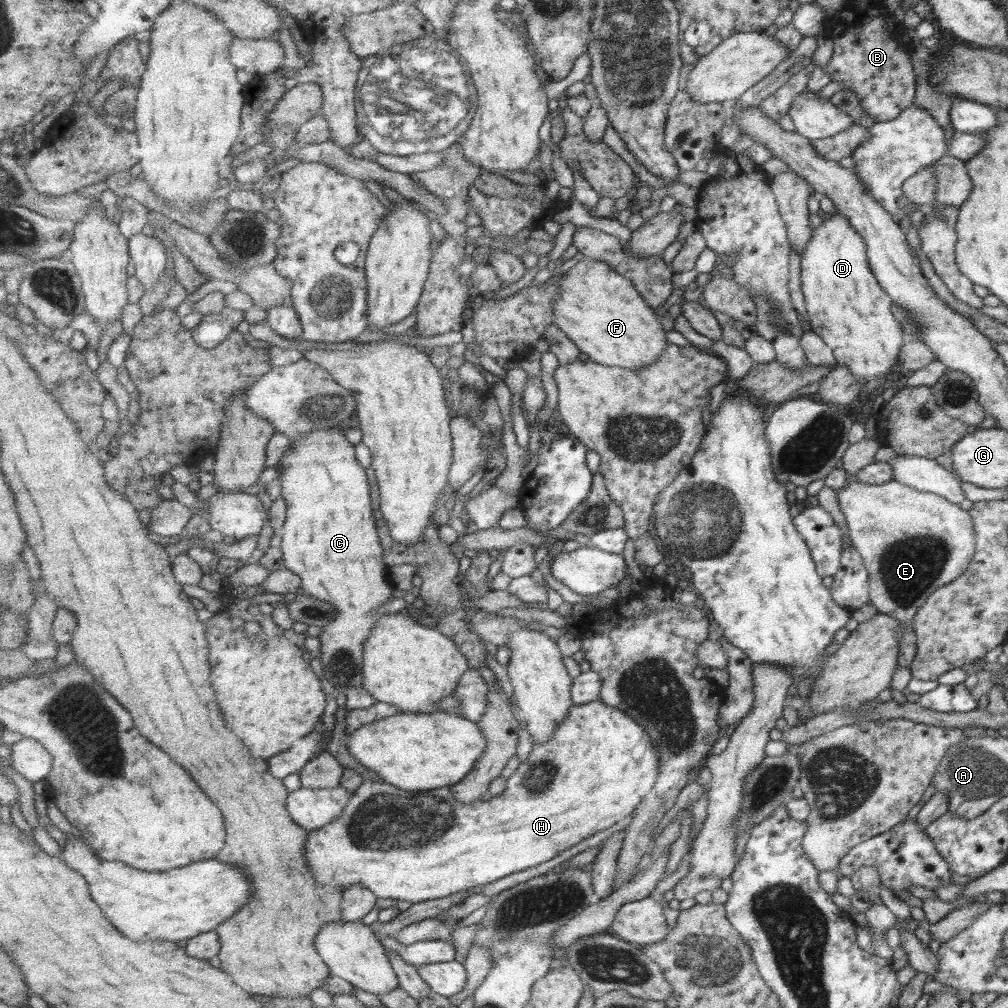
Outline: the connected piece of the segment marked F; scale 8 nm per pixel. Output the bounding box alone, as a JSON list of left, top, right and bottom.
[555,258,672,370]

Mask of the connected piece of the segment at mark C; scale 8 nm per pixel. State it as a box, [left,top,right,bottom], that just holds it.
[277,425,399,696]

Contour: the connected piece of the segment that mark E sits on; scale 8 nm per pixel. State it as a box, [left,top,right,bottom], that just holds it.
[837,478,975,671]

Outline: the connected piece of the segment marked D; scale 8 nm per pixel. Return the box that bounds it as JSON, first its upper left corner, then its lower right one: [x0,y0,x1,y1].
[800,212,907,403]

